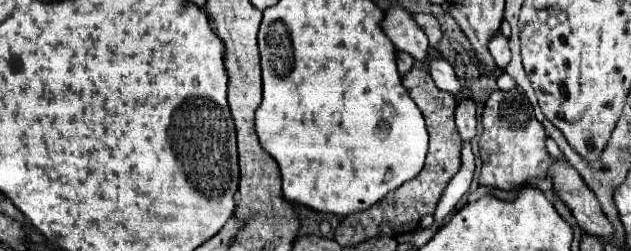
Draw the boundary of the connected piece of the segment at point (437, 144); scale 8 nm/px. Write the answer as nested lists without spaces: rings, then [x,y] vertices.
[[[416,64],[408,74],[404,74],[402,84],[408,90],[410,98],[418,104],[418,108],[424,114],[428,134],[430,134],[430,150],[428,150],[426,164],[424,164],[422,172],[416,178],[412,178],[408,184],[400,186],[396,192],[392,192],[392,196],[388,196],[388,200],[382,200],[382,204],[372,208],[370,218],[378,218],[378,220],[372,220],[372,224],[376,226],[376,234],[382,232],[384,222],[388,222],[388,224],[390,222],[402,222],[402,232],[410,232],[412,228],[416,230],[418,220],[424,216],[424,210],[426,210],[426,214],[434,214],[436,204],[438,204],[444,188],[448,186],[448,182],[452,180],[452,176],[460,168],[460,144],[462,144],[462,140],[460,140],[460,134],[458,134],[456,124],[454,124],[456,98],[450,92],[438,90],[432,84],[432,78],[428,76],[428,70],[422,64]]]

